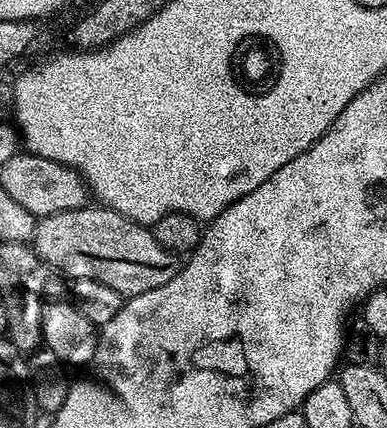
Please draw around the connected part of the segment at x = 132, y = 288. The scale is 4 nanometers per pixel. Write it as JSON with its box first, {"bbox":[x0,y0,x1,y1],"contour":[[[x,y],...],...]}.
{"bbox":[35,207,181,298],"contour":[[[91,207],[49,214],[35,225],[35,253],[64,278],[68,281],[93,278],[93,282],[105,282],[117,294],[130,298],[157,290],[157,286],[165,286],[169,278],[178,274],[181,264],[175,261],[176,253],[165,250],[148,225],[133,222],[111,208]]]}

